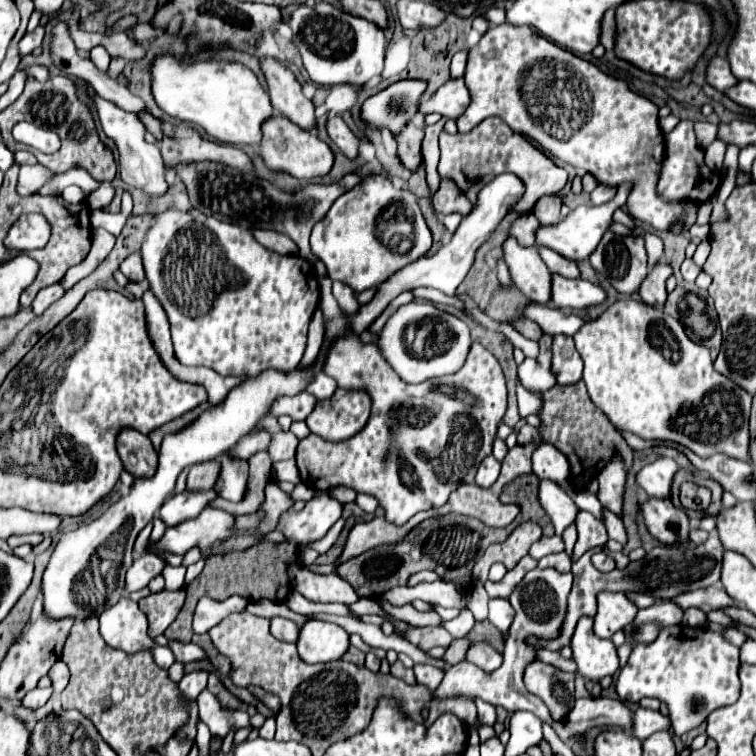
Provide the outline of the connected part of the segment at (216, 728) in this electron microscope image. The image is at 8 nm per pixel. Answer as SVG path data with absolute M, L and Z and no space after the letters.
M203 689L197 697L197 705L199 705L199 719L203 723L207 723L207 727L211 729L213 736L224 738L229 729L241 729L241 727L251 727L249 723L249 715L239 709L223 709L219 705L219 699L209 691Z

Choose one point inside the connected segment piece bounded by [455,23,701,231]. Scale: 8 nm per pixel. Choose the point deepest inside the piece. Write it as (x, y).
(593, 121)

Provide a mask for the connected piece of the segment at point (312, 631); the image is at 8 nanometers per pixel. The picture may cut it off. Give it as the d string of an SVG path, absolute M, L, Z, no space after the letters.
M307 621L299 627L297 653L305 663L329 663L345 655L349 635L343 627L325 621Z

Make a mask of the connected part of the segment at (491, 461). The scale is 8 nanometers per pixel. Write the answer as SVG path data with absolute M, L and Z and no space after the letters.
M487 455L479 465L479 471L475 475L475 483L479 487L491 487L499 477L499 469L501 469L501 463L493 455Z

